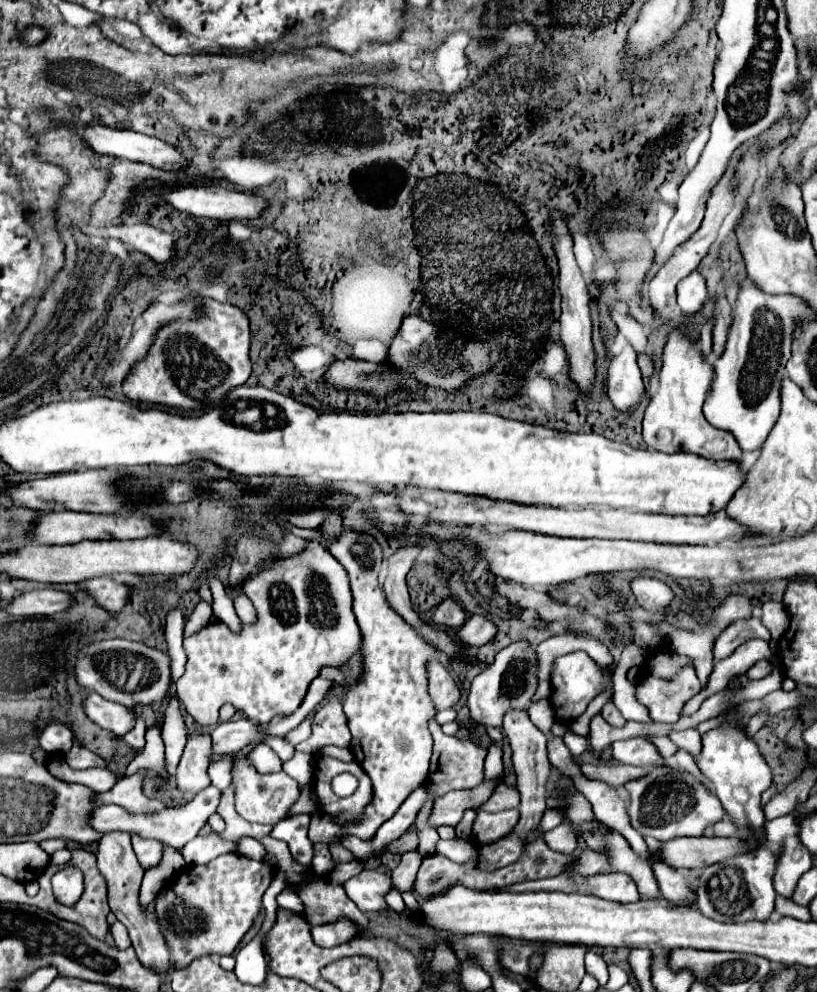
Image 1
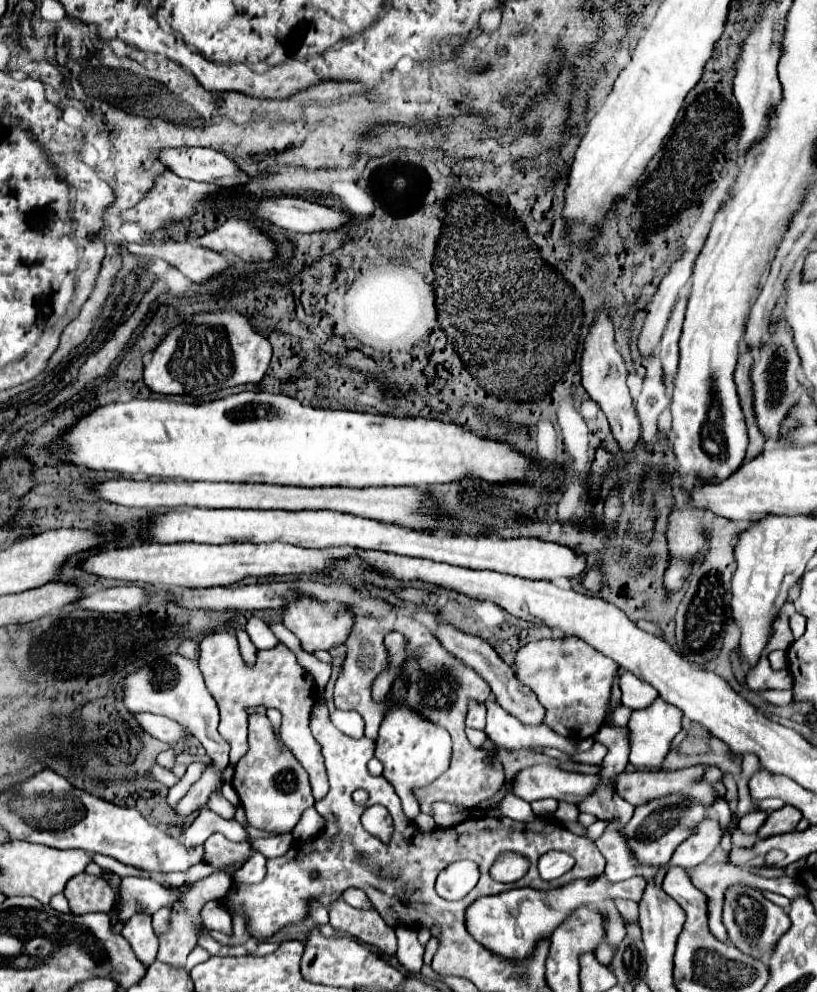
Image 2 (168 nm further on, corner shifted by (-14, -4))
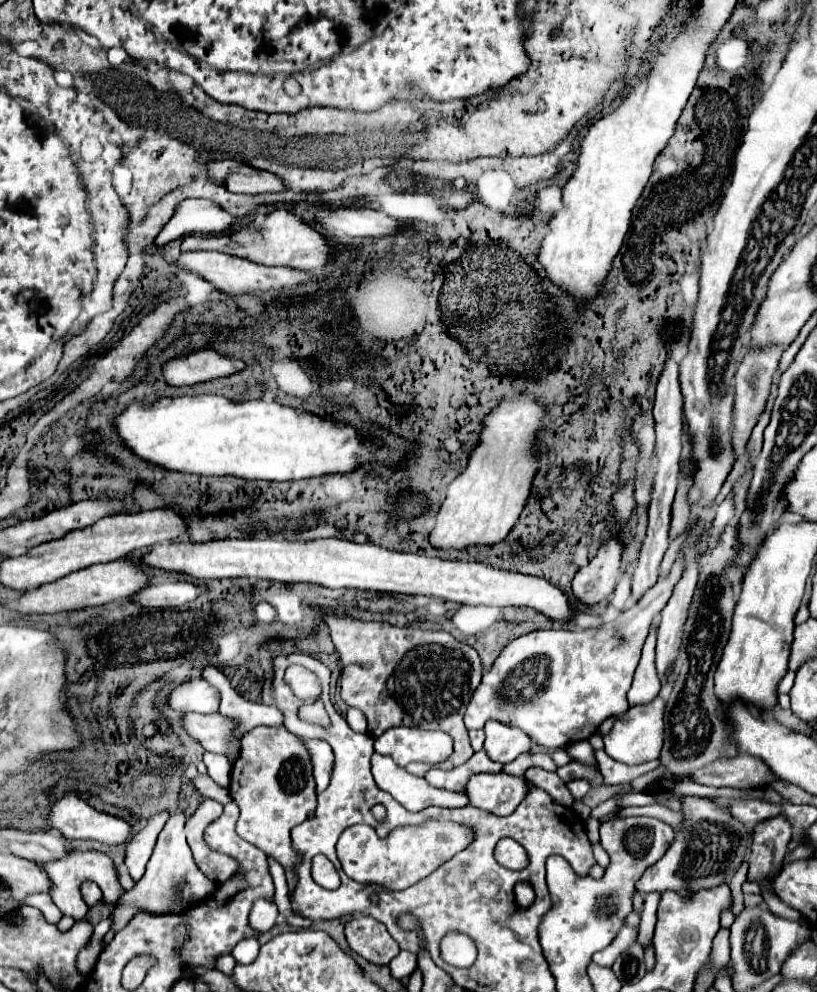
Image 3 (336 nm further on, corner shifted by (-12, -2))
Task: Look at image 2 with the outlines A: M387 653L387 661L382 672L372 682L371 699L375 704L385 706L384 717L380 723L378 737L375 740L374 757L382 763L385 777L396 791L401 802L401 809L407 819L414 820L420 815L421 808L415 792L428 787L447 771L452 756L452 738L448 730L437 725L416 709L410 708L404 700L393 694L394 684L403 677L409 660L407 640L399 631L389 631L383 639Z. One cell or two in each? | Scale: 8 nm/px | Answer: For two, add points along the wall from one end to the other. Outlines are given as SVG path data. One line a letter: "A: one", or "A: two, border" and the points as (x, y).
A: one

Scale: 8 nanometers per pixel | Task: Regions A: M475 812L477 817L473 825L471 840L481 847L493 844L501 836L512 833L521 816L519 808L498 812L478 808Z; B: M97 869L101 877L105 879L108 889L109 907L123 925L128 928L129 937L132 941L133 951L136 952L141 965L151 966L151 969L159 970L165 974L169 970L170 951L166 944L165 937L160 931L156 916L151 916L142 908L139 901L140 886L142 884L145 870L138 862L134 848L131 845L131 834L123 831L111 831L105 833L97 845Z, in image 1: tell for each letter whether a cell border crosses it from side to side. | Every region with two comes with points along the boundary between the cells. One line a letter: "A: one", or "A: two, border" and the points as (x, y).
A: one
B: one

